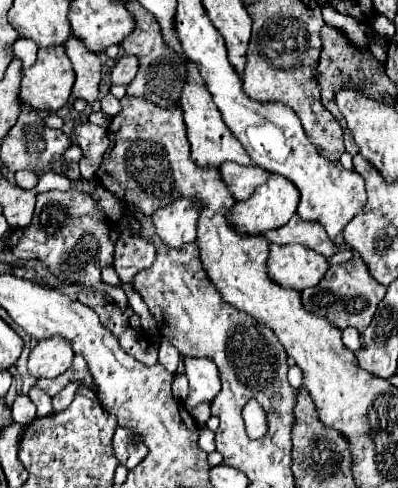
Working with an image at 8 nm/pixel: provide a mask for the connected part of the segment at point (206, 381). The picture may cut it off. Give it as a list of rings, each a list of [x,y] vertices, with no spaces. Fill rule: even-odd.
[[[184,357],[186,377],[190,383],[188,399],[184,401],[186,409],[194,409],[200,403],[210,403],[216,393],[220,391],[220,377],[218,369],[208,359],[196,359],[196,357]]]

